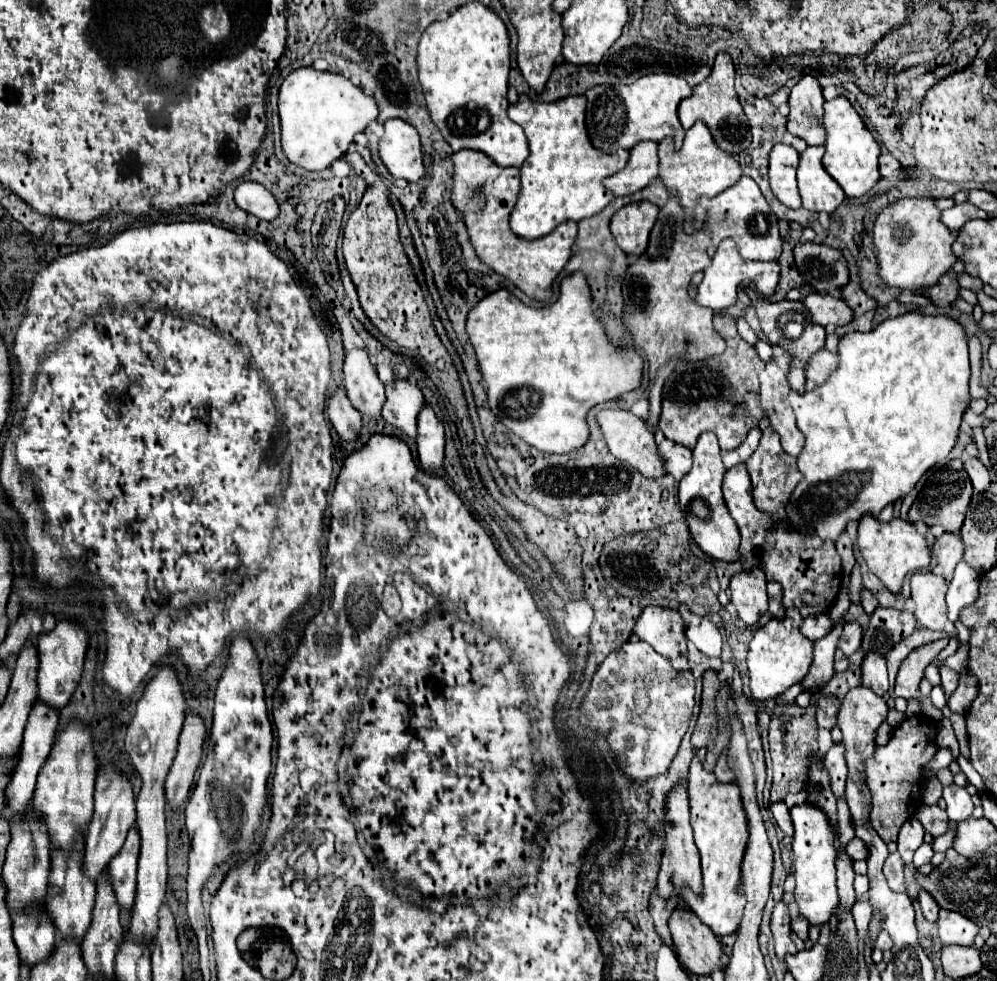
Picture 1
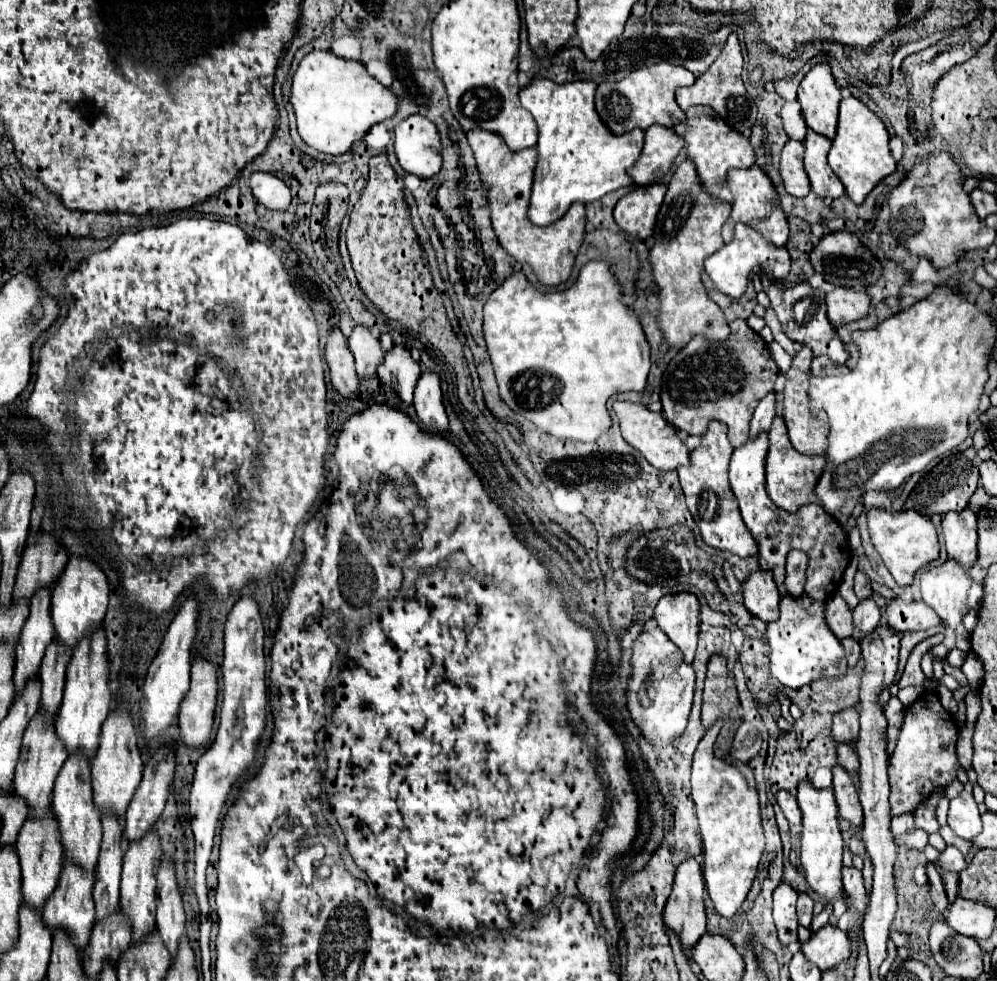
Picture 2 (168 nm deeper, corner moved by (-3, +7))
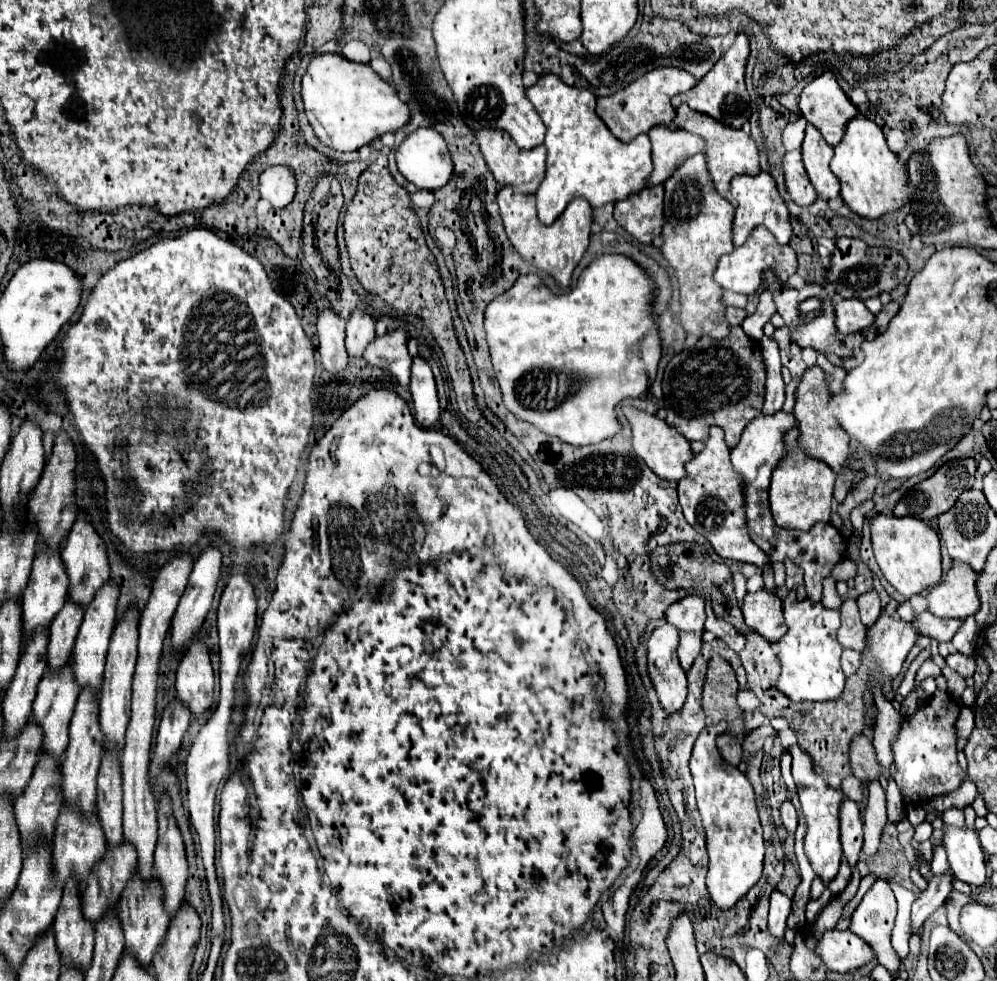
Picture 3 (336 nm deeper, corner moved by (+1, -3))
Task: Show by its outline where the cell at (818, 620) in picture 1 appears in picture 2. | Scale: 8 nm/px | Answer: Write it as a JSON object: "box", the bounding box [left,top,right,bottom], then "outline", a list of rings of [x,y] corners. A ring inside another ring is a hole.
{"box":[826,594,854,640],"outline":[[[834,594],[826,602],[826,622],[830,630],[842,640],[852,636],[854,632],[854,622],[852,622],[852,610],[848,608],[846,600],[840,594]]]}

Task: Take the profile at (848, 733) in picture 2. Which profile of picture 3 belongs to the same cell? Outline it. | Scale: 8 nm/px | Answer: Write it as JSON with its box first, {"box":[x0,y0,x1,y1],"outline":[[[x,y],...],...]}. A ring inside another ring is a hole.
{"box":[850,734,880,780],"outline":[[[856,734],[850,742],[850,768],[852,774],[860,780],[876,780],[880,778],[880,764],[876,762],[874,748],[870,738],[864,734]]]}

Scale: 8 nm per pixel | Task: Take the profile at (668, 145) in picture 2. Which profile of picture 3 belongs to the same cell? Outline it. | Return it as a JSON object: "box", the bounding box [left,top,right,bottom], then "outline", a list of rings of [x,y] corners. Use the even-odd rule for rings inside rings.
{"box":[648,126,704,186],"outline":[[[656,126],[648,132],[652,142],[652,164],[654,170],[648,176],[648,186],[658,186],[674,174],[674,170],[690,156],[704,150],[704,140],[684,130],[668,130]]]}

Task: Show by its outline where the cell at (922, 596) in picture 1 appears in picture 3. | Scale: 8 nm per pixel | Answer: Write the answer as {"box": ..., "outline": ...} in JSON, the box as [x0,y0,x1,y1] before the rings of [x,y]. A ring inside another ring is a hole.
{"box":[928,564,980,620],"outline":[[[956,564],[948,570],[942,582],[928,592],[928,612],[940,618],[964,620],[978,612],[980,602],[976,596],[976,572],[968,564]]]}

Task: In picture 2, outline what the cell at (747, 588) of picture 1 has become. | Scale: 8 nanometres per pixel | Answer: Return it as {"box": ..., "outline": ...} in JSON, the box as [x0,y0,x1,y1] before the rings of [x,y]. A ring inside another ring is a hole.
{"box":[742,572,780,622],"outline":[[[752,572],[742,584],[742,596],[744,606],[752,616],[764,622],[772,622],[780,616],[780,592],[772,580],[772,572]]]}

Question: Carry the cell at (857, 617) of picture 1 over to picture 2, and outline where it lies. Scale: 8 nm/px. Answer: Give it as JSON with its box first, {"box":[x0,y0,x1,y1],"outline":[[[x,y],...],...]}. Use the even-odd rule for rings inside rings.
{"box":[854,572,872,600],"outline":[[[856,572],[856,580],[854,580],[854,592],[856,596],[862,600],[862,598],[872,598],[872,586],[870,586],[870,580],[866,574],[862,572]]]}

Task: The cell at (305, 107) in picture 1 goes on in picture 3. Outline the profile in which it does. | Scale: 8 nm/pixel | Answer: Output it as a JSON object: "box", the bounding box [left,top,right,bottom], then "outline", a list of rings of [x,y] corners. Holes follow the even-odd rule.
{"box":[302,54,410,152],"outline":[[[318,54],[310,60],[302,76],[302,102],[316,138],[336,152],[354,152],[410,120],[408,106],[396,96],[392,84],[378,78],[368,64],[350,62],[340,54]]]}

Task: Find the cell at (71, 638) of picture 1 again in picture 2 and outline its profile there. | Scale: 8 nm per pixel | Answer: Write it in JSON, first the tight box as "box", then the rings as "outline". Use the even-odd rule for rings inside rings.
{"box":[52,558,110,646],"outline":[[[70,558],[60,574],[60,582],[52,590],[52,618],[56,628],[56,638],[68,646],[76,646],[78,640],[88,634],[88,630],[96,628],[108,608],[110,584],[102,568],[90,558]]]}

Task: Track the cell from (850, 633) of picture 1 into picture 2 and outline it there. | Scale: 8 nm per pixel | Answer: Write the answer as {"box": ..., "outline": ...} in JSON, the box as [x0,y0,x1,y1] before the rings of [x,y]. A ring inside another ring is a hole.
{"box":[854,598,880,638],"outline":[[[872,598],[860,600],[860,604],[854,608],[854,636],[860,638],[864,634],[870,634],[880,624],[880,608]]]}

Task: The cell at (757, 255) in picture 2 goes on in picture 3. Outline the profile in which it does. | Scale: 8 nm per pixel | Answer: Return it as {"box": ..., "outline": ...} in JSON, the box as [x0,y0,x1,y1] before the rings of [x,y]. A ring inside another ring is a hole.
{"box":[714,226,796,294],"outline":[[[760,226],[760,228],[752,230],[748,240],[740,248],[734,248],[730,254],[724,254],[720,258],[718,268],[714,272],[714,280],[724,290],[732,290],[738,294],[752,294],[760,286],[764,270],[774,270],[782,282],[788,282],[788,278],[796,272],[796,254],[790,246],[776,244],[776,240],[772,236],[768,236],[768,230],[764,230]]]}

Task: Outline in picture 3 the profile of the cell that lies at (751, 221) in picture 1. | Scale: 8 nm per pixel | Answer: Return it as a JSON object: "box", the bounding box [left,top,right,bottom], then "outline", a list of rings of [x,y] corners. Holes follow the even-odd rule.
{"box":[730,172,792,246],"outline":[[[760,172],[756,176],[736,176],[730,182],[730,194],[736,200],[736,216],[732,222],[732,242],[734,246],[744,244],[746,236],[752,232],[752,228],[756,226],[766,226],[770,230],[770,234],[778,240],[778,244],[788,244],[790,234],[792,234],[792,226],[790,226],[790,214],[788,208],[784,204],[784,200],[780,198],[778,190],[776,190],[776,182],[772,180],[772,176],[768,176],[766,172]]]}

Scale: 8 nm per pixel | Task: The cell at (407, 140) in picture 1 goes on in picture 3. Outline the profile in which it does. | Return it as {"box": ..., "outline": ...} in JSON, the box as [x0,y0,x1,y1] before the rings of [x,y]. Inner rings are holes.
{"box":[396,128,452,190],"outline":[[[416,128],[414,132],[410,132],[402,140],[402,144],[396,148],[396,164],[398,164],[400,174],[408,182],[412,182],[416,188],[424,188],[424,190],[442,188],[452,176],[450,152],[444,144],[444,138],[432,128]]]}

